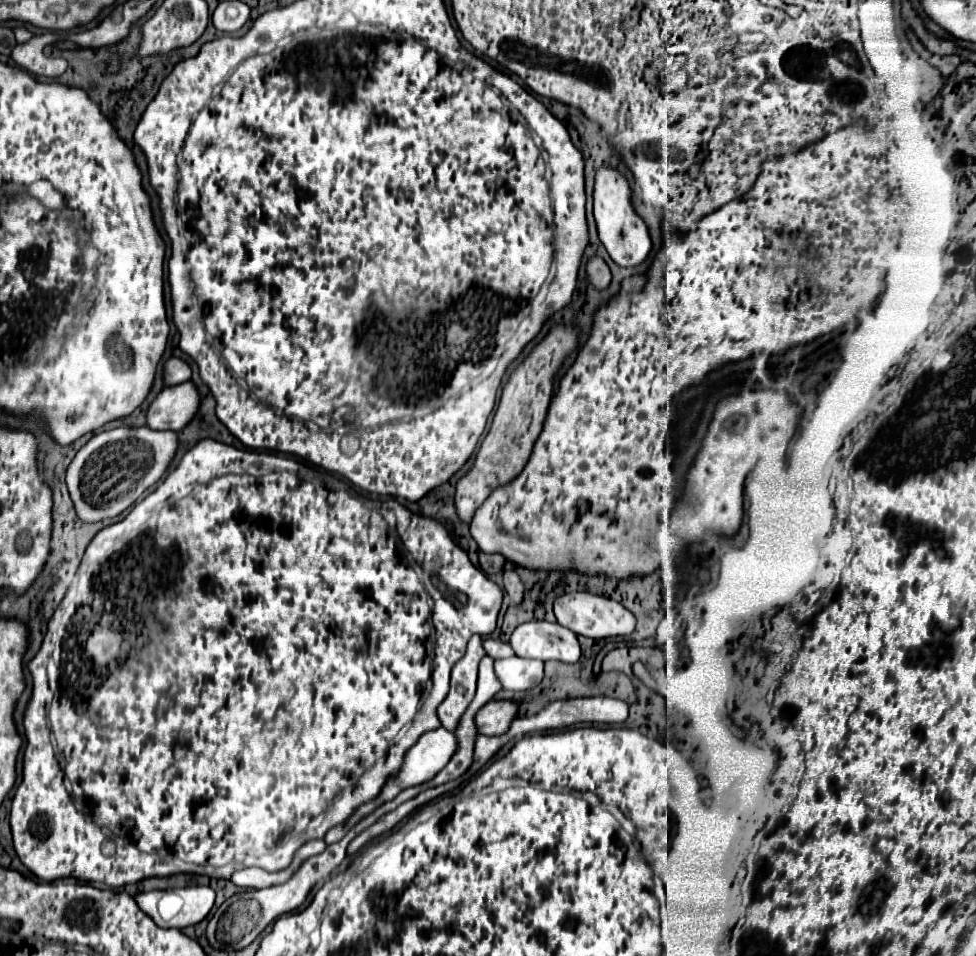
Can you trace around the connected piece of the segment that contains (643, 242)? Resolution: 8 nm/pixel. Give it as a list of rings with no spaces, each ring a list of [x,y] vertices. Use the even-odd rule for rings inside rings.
[[[599,168],[597,170],[593,212],[595,212],[599,240],[607,248],[611,260],[623,268],[639,266],[651,250],[651,238],[649,238],[647,226],[631,208],[631,190],[629,190],[627,180],[619,172],[615,172],[611,168]]]

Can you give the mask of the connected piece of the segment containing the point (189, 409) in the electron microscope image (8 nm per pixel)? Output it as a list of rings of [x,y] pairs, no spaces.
[[[193,382],[167,386],[147,408],[147,428],[151,430],[181,430],[197,412],[199,394]]]

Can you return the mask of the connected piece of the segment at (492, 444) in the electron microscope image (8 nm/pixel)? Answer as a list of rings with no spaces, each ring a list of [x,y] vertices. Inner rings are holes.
[[[553,324],[549,334],[527,354],[527,358],[509,376],[507,384],[503,386],[501,402],[493,416],[491,430],[481,442],[481,448],[475,456],[471,470],[455,484],[455,510],[461,522],[471,524],[473,514],[485,502],[485,498],[489,498],[489,494],[495,488],[509,484],[525,468],[531,456],[531,448],[537,436],[541,434],[547,416],[555,376],[563,366],[563,362],[569,358],[569,354],[577,348],[577,338],[579,338],[577,324]]]

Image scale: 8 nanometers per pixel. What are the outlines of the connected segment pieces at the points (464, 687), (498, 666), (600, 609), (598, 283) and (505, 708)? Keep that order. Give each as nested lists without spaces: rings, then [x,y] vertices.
[[[473,636],[469,640],[465,656],[455,662],[451,670],[451,690],[437,708],[437,716],[443,728],[455,730],[461,714],[473,700],[475,682],[477,682],[477,664],[483,656],[485,656],[485,650],[481,646],[481,636]]]
[[[519,656],[495,660],[495,674],[503,690],[529,690],[543,678],[543,662]]]
[[[573,592],[573,594],[563,594],[555,600],[555,618],[561,626],[569,628],[575,634],[587,636],[587,638],[609,638],[609,636],[625,636],[635,630],[635,616],[619,602],[593,596],[589,592]]]
[[[591,256],[585,264],[585,272],[587,272],[587,280],[591,286],[595,286],[597,290],[605,290],[611,282],[611,272],[609,272],[609,266],[605,264],[603,258],[599,256]]]
[[[491,700],[475,714],[475,726],[479,734],[493,736],[503,734],[517,714],[517,704],[511,700]]]

